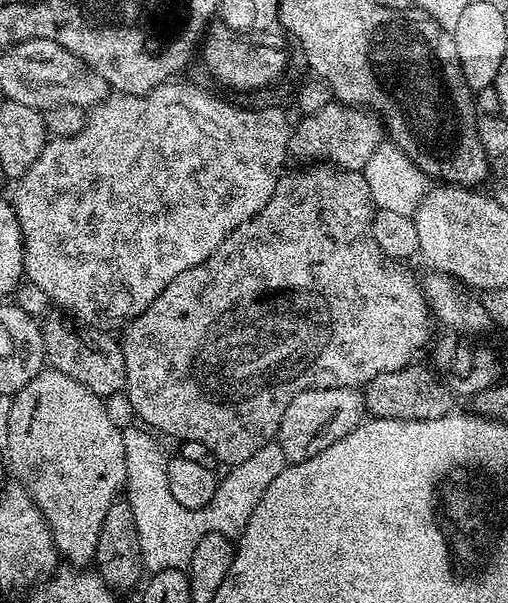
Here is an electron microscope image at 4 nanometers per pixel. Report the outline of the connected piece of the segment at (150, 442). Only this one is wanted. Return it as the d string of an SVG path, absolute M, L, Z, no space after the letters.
M135 427L126 428L122 435L124 437L124 456L127 457L125 499L129 502L134 517L142 566L150 574L163 572L169 568L186 572L190 567L191 557L194 556L196 546L208 533L223 533L230 537L238 536L246 524L252 522L258 502L267 487L271 485L271 481L289 464L281 445L275 441L267 442L247 461L234 464L228 470L230 472L226 476L222 476L217 484L215 496L211 497L211 501L207 505L200 506L199 509L187 509L185 505L176 501L171 494L170 486L167 485L166 460L165 457L162 457L154 439L149 434L135 429Z

